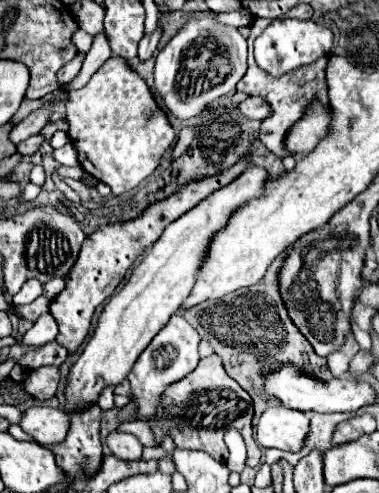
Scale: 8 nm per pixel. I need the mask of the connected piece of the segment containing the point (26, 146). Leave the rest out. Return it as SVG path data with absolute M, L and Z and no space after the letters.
M32 135L32 137L28 137L26 141L22 141L22 143L16 145L16 153L24 155L24 157L26 157L26 155L34 155L42 143L44 143L44 139L42 139L40 135Z

